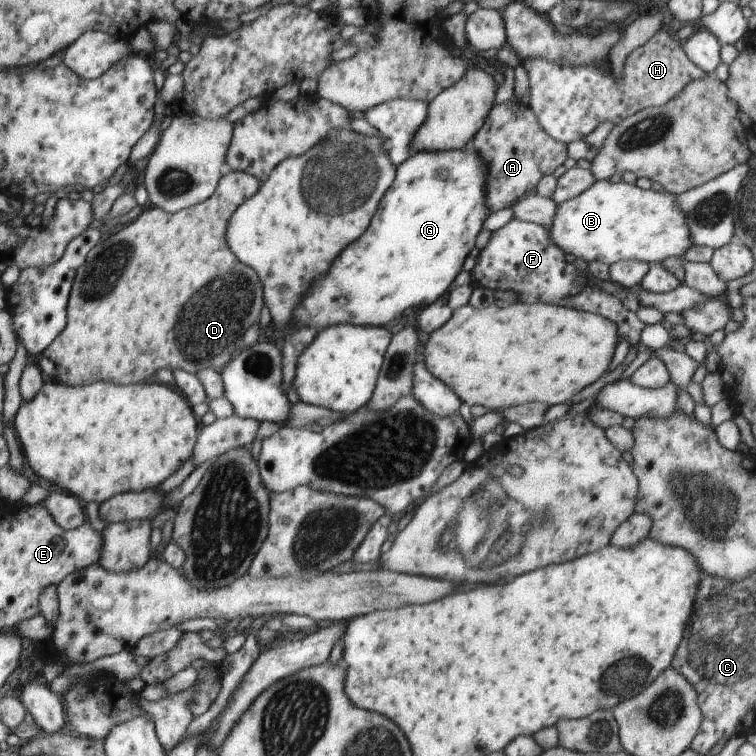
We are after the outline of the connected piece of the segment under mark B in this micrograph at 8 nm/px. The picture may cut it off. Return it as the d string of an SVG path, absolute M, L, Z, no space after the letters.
M608 180L594 181L576 198L557 205L557 211L549 228L551 241L554 241L566 254L574 254L588 263L594 260L609 266L618 261L637 260L661 263L670 257L683 257L693 245L687 216L677 203L674 193L642 189L625 181L614 183Z

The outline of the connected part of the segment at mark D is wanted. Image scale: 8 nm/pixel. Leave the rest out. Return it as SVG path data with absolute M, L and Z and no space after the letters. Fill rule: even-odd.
M227 170L220 177L214 194L204 202L182 209L174 214L167 213L158 207L148 208L148 210L142 211L136 220L125 225L122 230L111 232L114 236L110 236L106 242L100 241L96 244L86 255L86 262L76 271L67 304L67 325L42 354L42 356L50 358L52 362L56 363L57 374L52 380L70 385L92 384L92 382L98 382L98 380L108 380L108 382L114 382L114 384L128 384L128 382L144 382L160 368L170 368L170 370L182 368L182 370L188 370L192 374L196 374L199 370L205 368L213 368L220 373L229 363L229 360L244 348L242 340L244 332L258 320L262 307L265 305L261 280L254 274L254 270L242 266L242 263L236 260L236 256L232 254L226 240L231 216L243 202L254 196L260 187L261 182L255 176L242 171ZM230 274L236 274L236 276L232 276L232 282L226 282L226 286L224 286L224 282L220 282L220 288L208 288L218 278L226 280Z

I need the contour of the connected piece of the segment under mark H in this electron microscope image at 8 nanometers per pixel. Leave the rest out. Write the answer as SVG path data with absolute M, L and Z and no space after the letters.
M660 29L646 44L633 50L624 61L624 72L616 79L611 70L608 73L592 65L570 67L564 64L562 67L544 59L527 59L522 63L528 72L531 96L528 105L537 116L542 128L552 137L561 143L570 143L575 140L582 140L590 132L607 120L617 125L625 118L636 114L646 107L665 105L673 99L682 89L693 80L706 76L706 73L698 68L685 53L680 42L672 32Z

